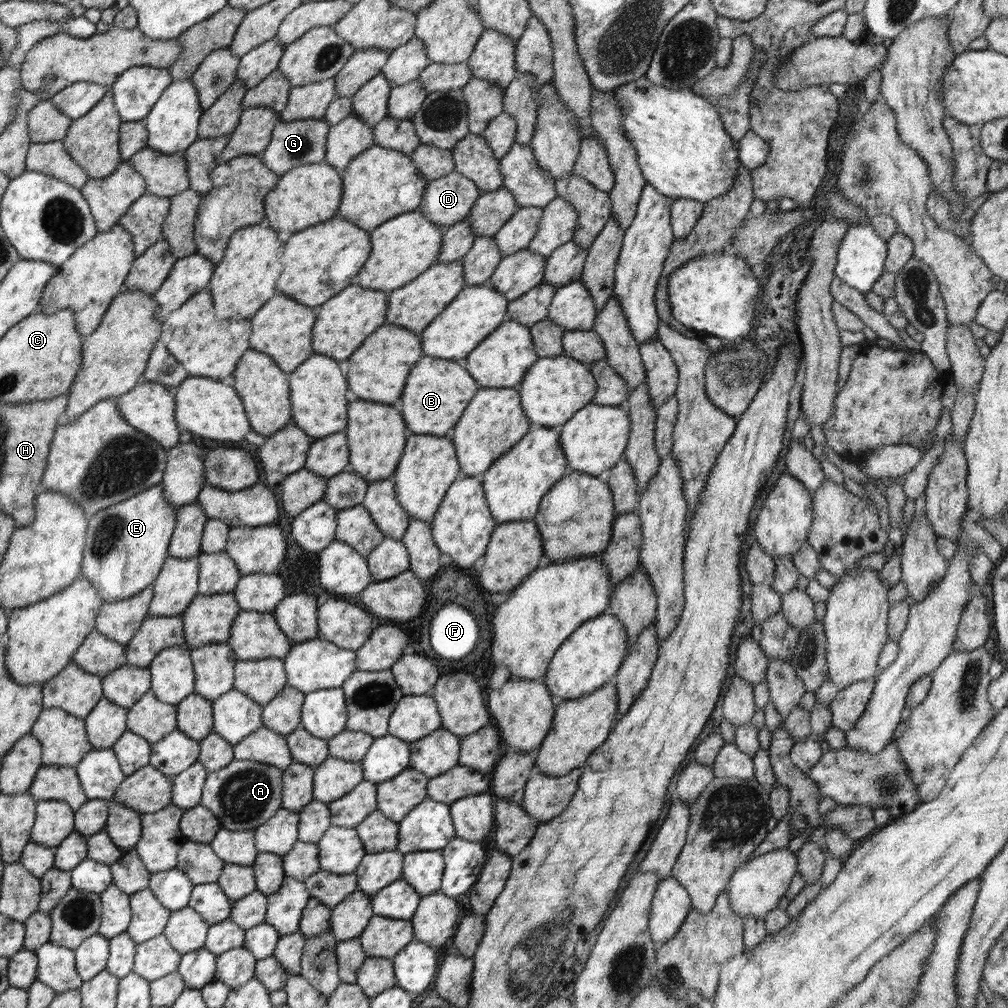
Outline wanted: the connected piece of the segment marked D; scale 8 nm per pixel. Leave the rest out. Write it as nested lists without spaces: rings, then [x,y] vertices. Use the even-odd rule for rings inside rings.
[[[452,171],[428,181],[418,211],[442,228],[464,221],[481,195],[474,181]]]

